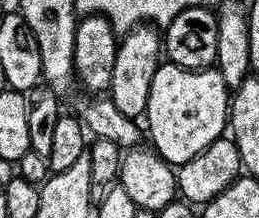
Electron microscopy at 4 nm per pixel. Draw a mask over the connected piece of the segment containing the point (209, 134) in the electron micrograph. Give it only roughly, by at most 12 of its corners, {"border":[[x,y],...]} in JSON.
{"border":[[160,63],[145,132],[172,166],[229,124],[229,89],[214,67]]}

